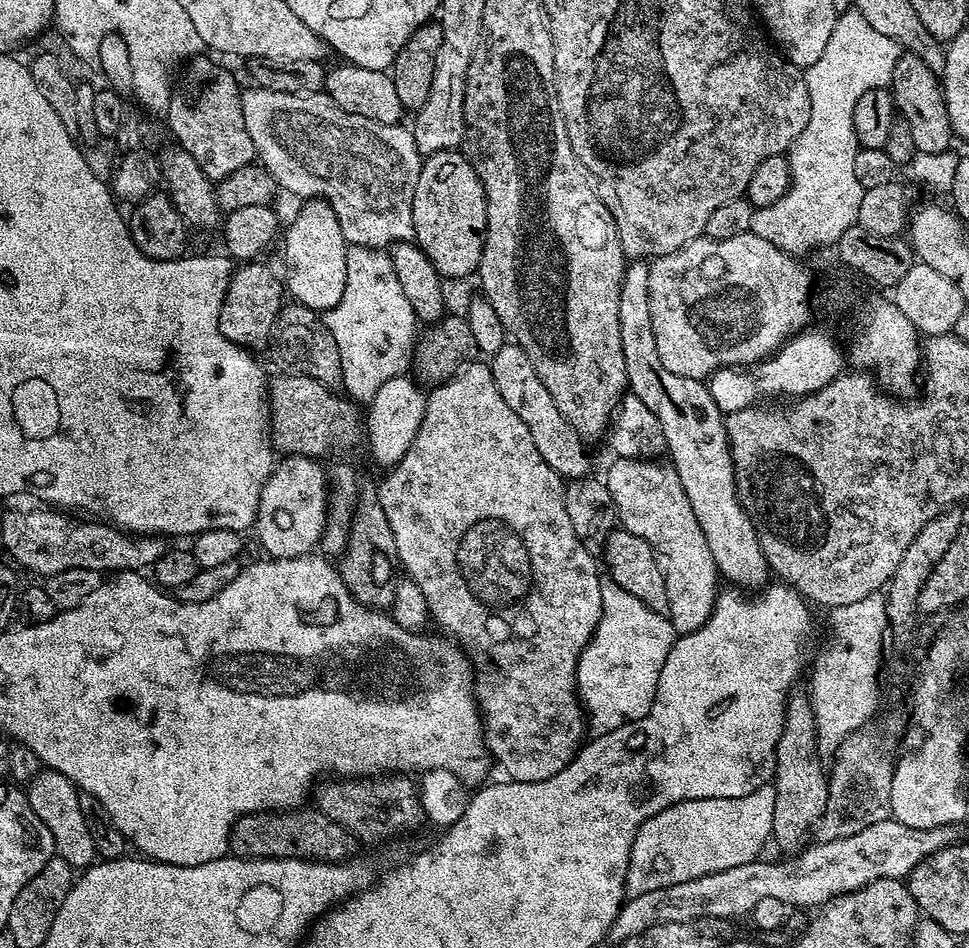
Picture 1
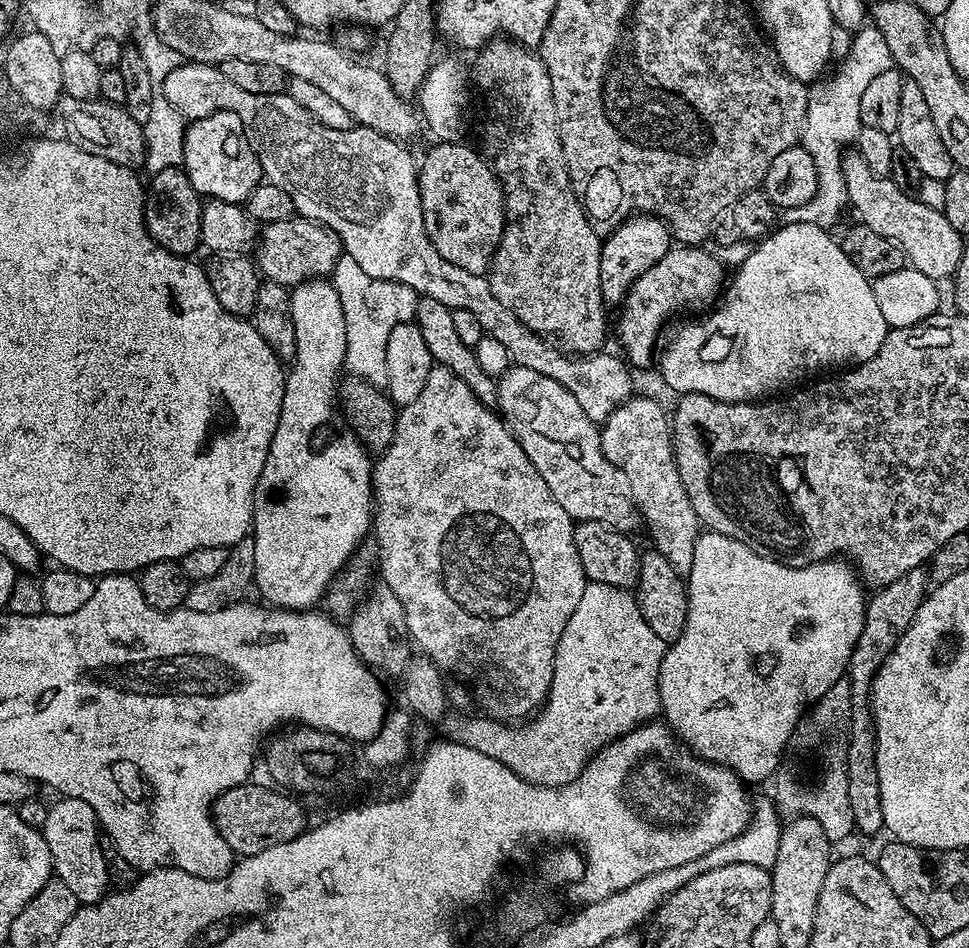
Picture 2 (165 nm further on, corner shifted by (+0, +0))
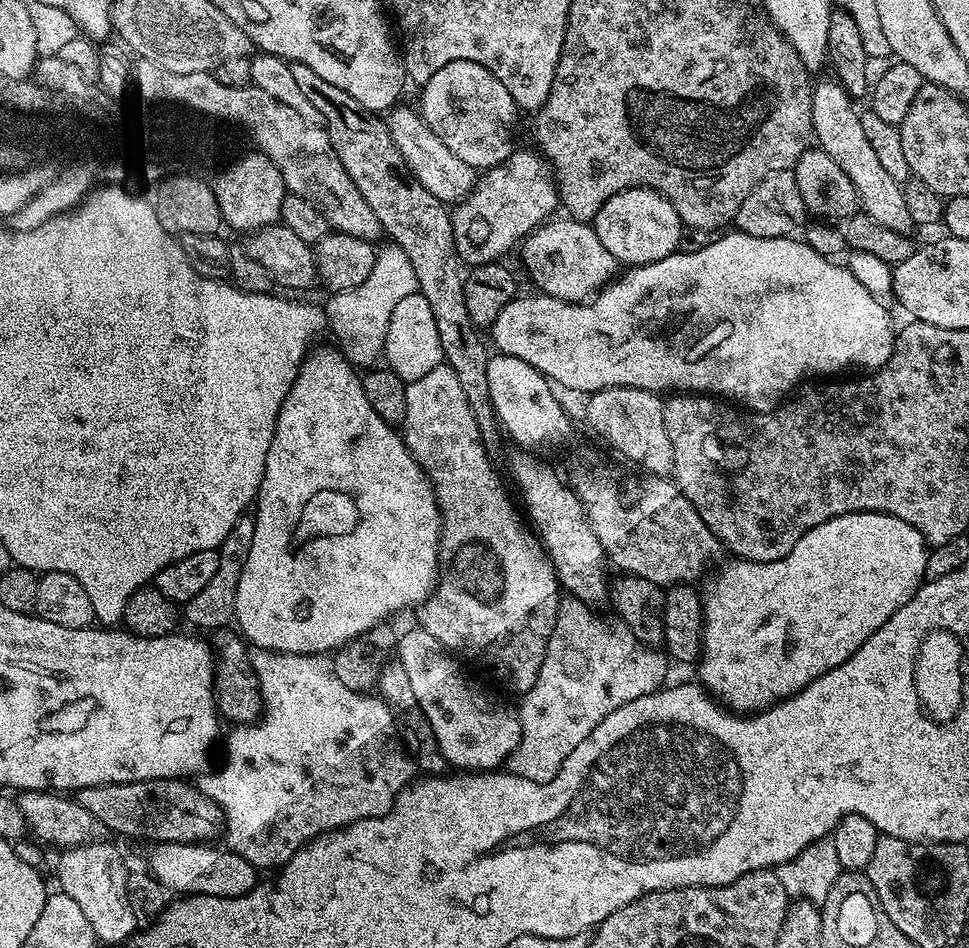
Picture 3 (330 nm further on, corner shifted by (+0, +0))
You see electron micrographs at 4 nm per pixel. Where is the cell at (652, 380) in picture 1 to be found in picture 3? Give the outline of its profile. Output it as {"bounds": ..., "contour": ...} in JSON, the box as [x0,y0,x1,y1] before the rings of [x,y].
{"bounds":[594,188,682,266],"contour":[[[627,188],[614,194],[598,210],[594,221],[598,234],[598,242],[614,254],[614,258],[624,266],[639,266],[658,262],[671,252],[681,247],[680,232],[682,225],[678,218],[678,210],[653,188]]]}

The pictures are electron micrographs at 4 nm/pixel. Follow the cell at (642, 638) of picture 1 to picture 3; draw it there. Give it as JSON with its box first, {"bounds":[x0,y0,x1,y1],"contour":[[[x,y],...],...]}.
{"bounds":[506,595,669,784],"contour":[[[565,595],[561,599],[554,630],[546,646],[546,658],[542,658],[542,670],[538,670],[538,678],[530,691],[523,693],[521,700],[524,701],[518,707],[522,726],[520,744],[506,761],[507,771],[513,776],[539,784],[550,782],[562,770],[562,762],[570,758],[570,750],[574,750],[574,746],[578,746],[578,742],[582,742],[582,738],[586,738],[606,714],[614,714],[618,706],[626,706],[626,702],[634,702],[634,698],[642,698],[665,687],[669,657],[659,647],[640,644],[615,615],[599,616],[596,612],[599,611],[593,605],[583,604],[573,596]]]}

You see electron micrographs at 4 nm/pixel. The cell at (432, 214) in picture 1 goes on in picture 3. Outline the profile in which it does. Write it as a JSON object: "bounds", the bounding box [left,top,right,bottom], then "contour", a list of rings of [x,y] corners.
{"bounds":[451,151,560,266],"contour":[[[513,151],[504,163],[487,169],[477,179],[475,191],[451,209],[456,254],[468,266],[503,261],[512,247],[513,251],[560,207],[558,180],[551,164],[539,151]]]}

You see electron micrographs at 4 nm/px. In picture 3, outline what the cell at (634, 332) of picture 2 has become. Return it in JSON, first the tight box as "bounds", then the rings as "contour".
{"bounds":[519,218,618,304],"contour":[[[563,218],[564,220],[549,219],[547,222],[534,229],[525,236],[519,245],[520,260],[528,271],[528,276],[537,284],[539,291],[545,296],[553,296],[559,300],[565,300],[571,304],[587,302],[600,291],[606,284],[611,284],[618,275],[618,261],[602,242],[598,242],[598,234],[591,223],[582,220]]]}

